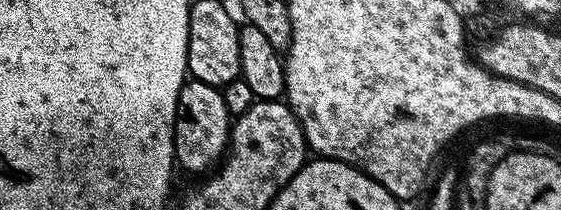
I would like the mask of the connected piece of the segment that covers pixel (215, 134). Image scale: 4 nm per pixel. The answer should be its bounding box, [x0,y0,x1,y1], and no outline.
[175,79,233,173]

